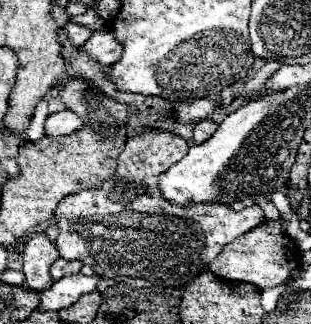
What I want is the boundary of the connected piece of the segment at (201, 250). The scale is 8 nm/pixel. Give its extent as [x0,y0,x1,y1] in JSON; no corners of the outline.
[54,131,264,289]

